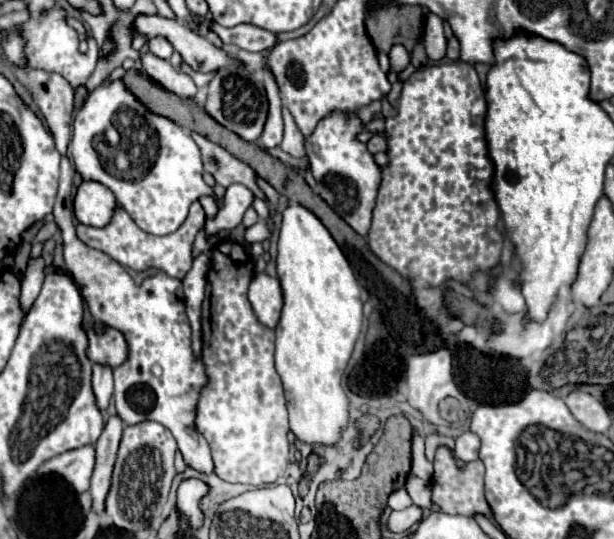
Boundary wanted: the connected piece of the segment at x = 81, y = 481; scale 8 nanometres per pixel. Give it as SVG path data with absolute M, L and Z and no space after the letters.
M83 446L69 450L65 454L59 454L51 458L45 466L37 470L37 476L47 476L47 474L59 474L65 478L77 494L89 490L89 480L91 472L95 466L95 448L93 446Z

